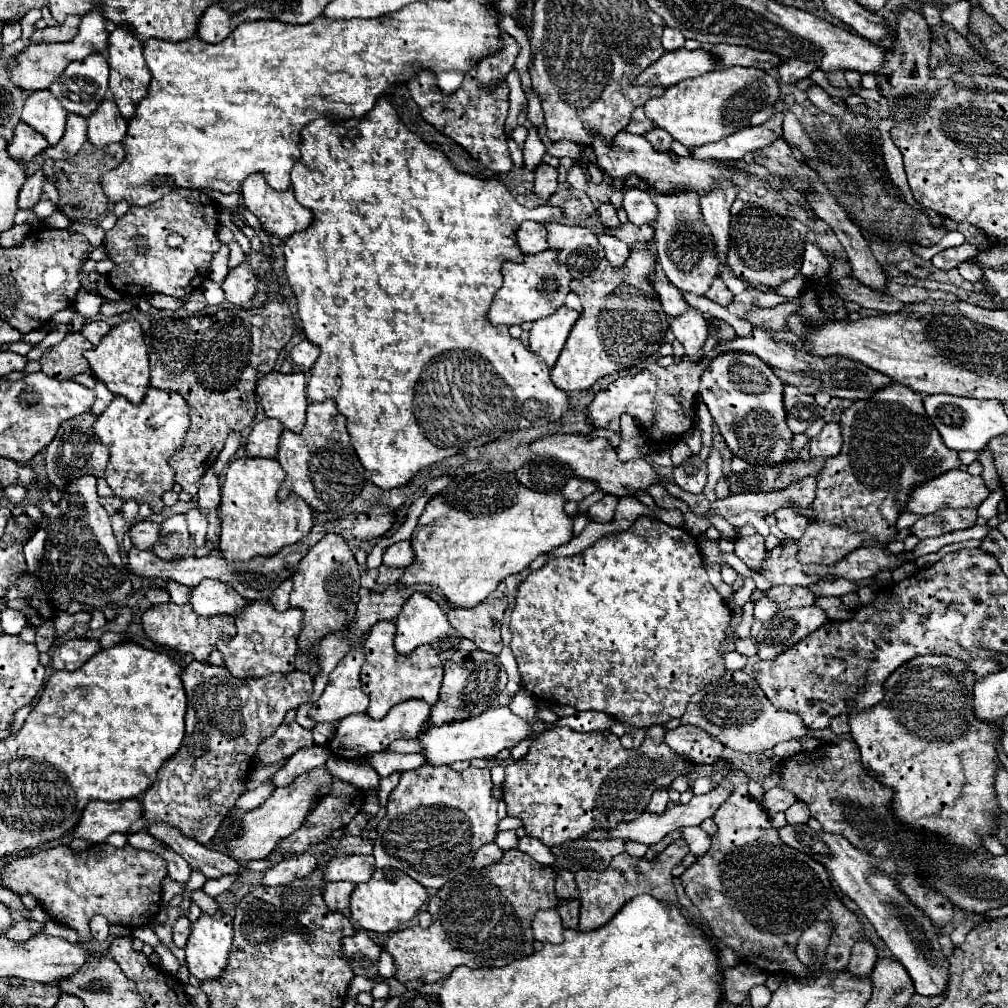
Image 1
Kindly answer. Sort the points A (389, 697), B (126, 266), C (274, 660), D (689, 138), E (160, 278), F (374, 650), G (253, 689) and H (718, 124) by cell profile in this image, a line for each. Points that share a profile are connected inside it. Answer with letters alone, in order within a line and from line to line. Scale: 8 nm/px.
A F
B E
C
D H
G

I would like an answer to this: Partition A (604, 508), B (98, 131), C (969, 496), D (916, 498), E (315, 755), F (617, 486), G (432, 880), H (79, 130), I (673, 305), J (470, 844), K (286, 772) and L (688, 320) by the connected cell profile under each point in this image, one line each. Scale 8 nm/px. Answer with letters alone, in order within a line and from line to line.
A
B
C D
E K
F
G J
H
I
L

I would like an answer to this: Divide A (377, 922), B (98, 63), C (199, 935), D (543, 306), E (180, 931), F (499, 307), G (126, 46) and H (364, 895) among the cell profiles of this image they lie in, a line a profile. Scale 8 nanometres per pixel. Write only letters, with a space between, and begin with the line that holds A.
A H
B
C
D F
E
G

